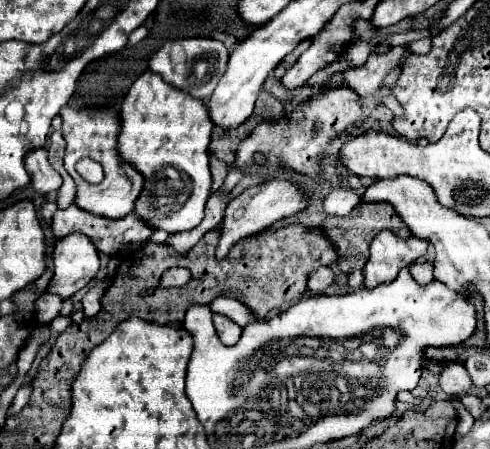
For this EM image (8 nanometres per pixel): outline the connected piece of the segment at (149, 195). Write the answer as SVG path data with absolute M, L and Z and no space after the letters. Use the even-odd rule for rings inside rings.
M152 71L142 73L134 85L130 87L128 95L124 97L122 105L120 105L120 133L118 133L118 143L116 143L116 151L120 151L120 159L128 165L132 165L142 177L144 177L144 189L140 191L140 197L136 199L134 211L132 213L140 213L140 217L144 217L144 221L150 221L152 229L164 229L168 233L176 233L176 231L188 231L194 229L196 225L200 225L202 215L204 215L204 205L210 197L210 169L208 169L208 145L210 145L210 135L212 135L212 121L208 117L208 109L206 105L196 99L190 97L188 93L164 83L164 79ZM166 167L174 167L176 171L180 171L180 189L170 189L166 187L164 179L156 179L156 173L166 171Z

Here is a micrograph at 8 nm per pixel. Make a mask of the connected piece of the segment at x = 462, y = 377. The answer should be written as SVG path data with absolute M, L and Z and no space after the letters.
M444 363L442 375L440 375L440 385L448 397L458 397L470 389L472 381L470 381L470 377L462 365Z

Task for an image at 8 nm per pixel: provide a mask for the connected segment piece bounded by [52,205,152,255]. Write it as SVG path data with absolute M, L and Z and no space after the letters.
M70 205L70 207L66 207L66 209L58 209L58 211L54 213L52 229L54 229L56 239L66 237L66 235L70 235L70 233L82 233L82 235L86 235L86 237L94 243L94 247L96 247L100 253L106 253L106 255L116 255L124 245L144 241L144 239L148 239L148 237L152 235L152 229L150 229L142 219L138 219L136 215L128 215L128 217L124 217L124 219L120 219L120 221L108 221L108 219L104 219L104 217L96 217L96 215L88 213L88 211L82 211L82 209L78 209L76 205Z

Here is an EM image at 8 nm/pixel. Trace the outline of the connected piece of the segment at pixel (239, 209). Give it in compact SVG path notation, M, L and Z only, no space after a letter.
M286 179L264 181L264 183L256 185L256 187L250 187L250 189L242 191L226 207L226 215L224 215L224 221L222 221L222 235L220 235L220 243L218 243L218 249L216 249L216 257L224 259L228 249L236 241L244 239L248 235L260 233L260 231L268 229L272 223L276 223L276 221L280 221L284 217L300 213L302 209L306 209L306 205L308 205L308 195L302 193L292 181L286 181Z

